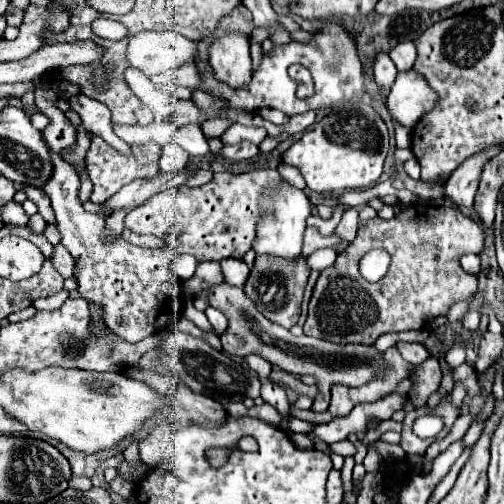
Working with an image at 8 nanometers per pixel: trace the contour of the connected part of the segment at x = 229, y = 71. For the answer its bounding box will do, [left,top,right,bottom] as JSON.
[209,32,251,88]

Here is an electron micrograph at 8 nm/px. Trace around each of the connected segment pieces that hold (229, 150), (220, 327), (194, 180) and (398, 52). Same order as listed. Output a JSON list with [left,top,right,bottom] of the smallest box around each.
[[219,142,259,160],[205,308,227,336],[187,170,213,186],[389,40,415,70]]

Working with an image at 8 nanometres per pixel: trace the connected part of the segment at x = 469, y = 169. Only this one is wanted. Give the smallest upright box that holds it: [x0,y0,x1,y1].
[443,144,503,208]

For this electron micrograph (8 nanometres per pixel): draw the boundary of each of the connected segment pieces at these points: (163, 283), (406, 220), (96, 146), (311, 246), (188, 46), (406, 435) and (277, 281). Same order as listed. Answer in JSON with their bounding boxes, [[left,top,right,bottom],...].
[[43,152,183,342],[305,202,483,344],[87,136,161,202],[303,226,341,256],[127,32,197,76],[401,408,431,454],[243,256,311,328]]

